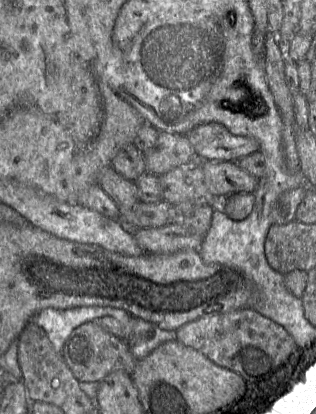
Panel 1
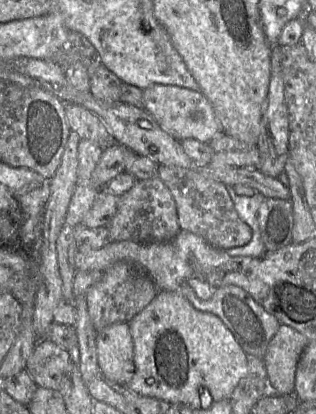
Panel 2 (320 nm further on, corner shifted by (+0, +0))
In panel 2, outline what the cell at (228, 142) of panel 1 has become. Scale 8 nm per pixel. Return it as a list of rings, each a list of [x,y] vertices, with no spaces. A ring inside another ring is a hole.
[[[153,84],[143,90],[143,106],[158,125],[178,141],[193,138],[209,143],[217,134],[223,132],[213,106],[200,90]]]

